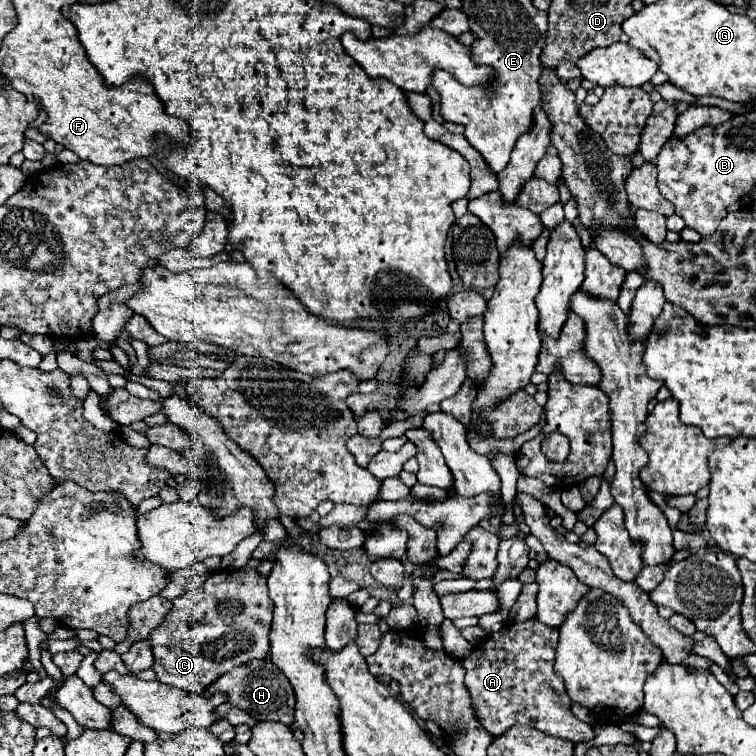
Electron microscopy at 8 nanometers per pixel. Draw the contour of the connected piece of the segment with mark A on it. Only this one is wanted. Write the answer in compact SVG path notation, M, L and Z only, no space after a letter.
M527 619L523 623L507 623L507 629L501 629L499 633L487 635L483 641L475 645L469 657L461 659L461 665L465 667L465 685L471 695L471 705L475 711L475 717L479 719L479 725L489 731L491 735L501 735L513 725L531 725L545 735L555 735L561 739L567 739L571 743L589 741L593 739L593 729L589 723L579 721L571 713L571 701L565 693L565 687L561 685L561 679L557 679L553 671L555 663L555 647L559 641L559 631L549 629L549 625L541 625L541 621Z

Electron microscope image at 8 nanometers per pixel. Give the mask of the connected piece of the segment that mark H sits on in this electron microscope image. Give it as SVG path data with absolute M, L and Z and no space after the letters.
M257 659L257 661L249 661L249 665L231 669L213 685L209 685L209 689L205 689L203 695L213 695L213 693L225 693L233 707L249 713L259 721L279 721L283 725L293 723L293 709L295 709L293 685L285 677L285 673L281 673L281 669L273 665L271 659Z

